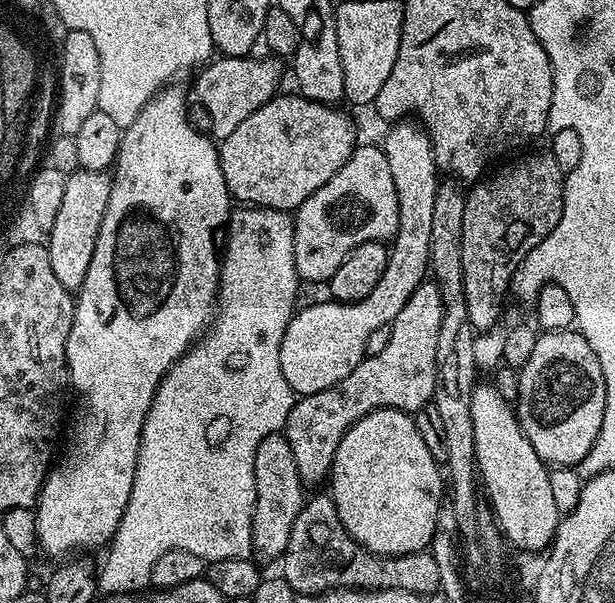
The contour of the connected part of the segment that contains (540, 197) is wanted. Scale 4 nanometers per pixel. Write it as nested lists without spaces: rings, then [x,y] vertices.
[[[551,150],[532,152],[529,156],[517,155],[517,160],[509,159],[505,168],[496,173],[485,175],[475,181],[472,188],[467,189],[464,197],[465,214],[462,217],[462,274],[464,275],[464,290],[468,324],[478,331],[484,332],[492,328],[500,320],[500,307],[504,304],[504,295],[510,292],[512,275],[518,270],[520,263],[547,238],[554,230],[556,221],[562,218],[564,209],[565,173],[560,171],[558,162],[554,162]]]

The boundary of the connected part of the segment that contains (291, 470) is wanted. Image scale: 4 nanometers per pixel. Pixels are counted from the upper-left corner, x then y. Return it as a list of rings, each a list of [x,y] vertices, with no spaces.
[[[270,434],[258,442],[258,450],[254,454],[254,486],[256,494],[251,530],[253,553],[264,560],[281,559],[289,542],[294,519],[303,508],[306,491],[294,462],[294,454],[290,454],[290,444],[283,434]]]

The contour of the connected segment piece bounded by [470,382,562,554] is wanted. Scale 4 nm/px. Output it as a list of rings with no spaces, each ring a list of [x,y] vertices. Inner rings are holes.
[[[477,383],[472,392],[470,417],[473,418],[475,467],[484,479],[490,511],[499,531],[520,552],[539,553],[556,539],[562,511],[556,505],[556,492],[548,477],[549,465],[530,446],[530,438],[516,420],[509,397],[495,383]]]

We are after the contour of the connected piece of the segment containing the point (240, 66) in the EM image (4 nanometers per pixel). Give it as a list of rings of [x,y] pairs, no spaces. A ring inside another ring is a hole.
[[[252,54],[213,59],[203,69],[205,72],[197,78],[196,96],[200,99],[209,122],[212,123],[210,132],[217,141],[222,142],[227,136],[234,134],[234,130],[238,130],[238,126],[242,126],[242,122],[246,122],[246,118],[254,114],[254,110],[258,110],[267,100],[277,95],[279,88],[276,87],[280,84],[281,61],[275,55],[263,55],[257,60]]]

